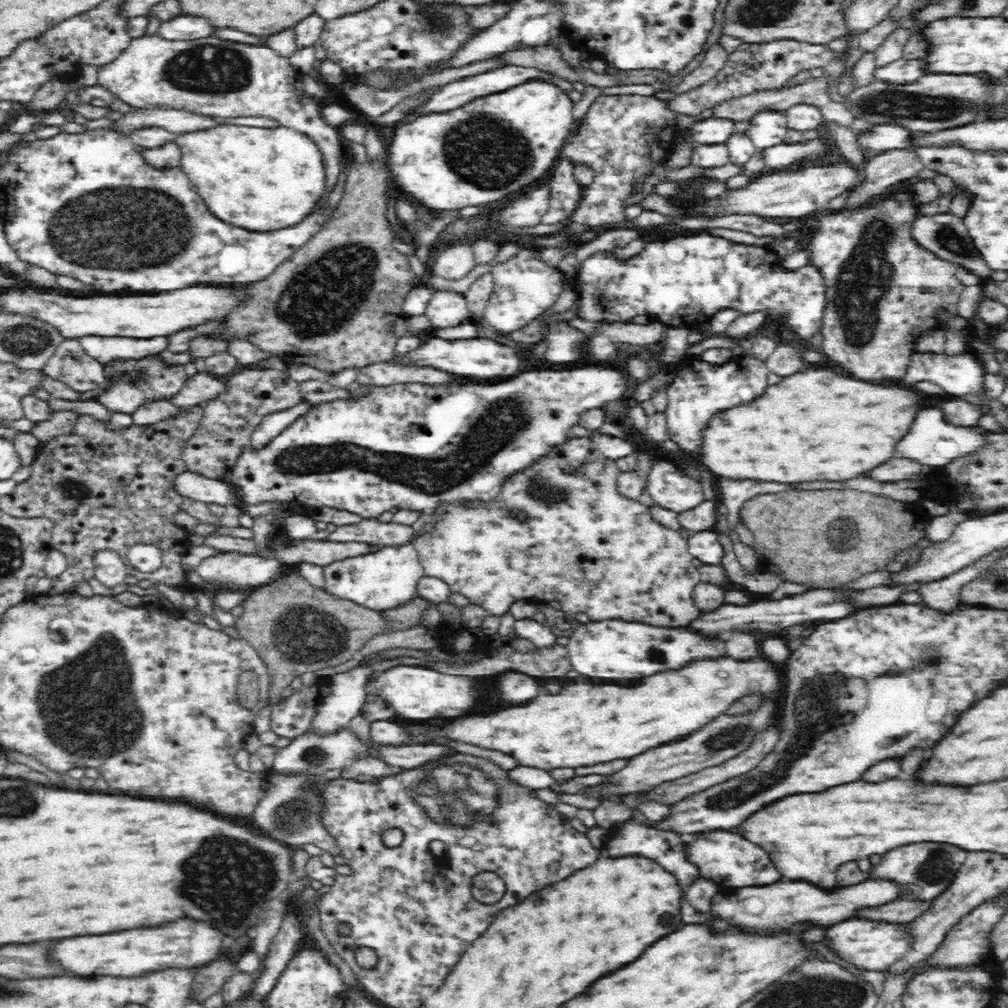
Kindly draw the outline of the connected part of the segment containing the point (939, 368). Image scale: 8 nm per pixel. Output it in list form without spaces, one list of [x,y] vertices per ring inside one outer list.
[[[913,352],[910,358],[906,382],[932,382],[938,384],[944,392],[954,396],[980,396],[986,372],[983,366],[972,358],[973,354],[922,354]]]

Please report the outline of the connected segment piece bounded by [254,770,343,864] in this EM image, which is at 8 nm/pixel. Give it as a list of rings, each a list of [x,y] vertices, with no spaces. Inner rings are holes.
[[[273,770],[268,771],[265,774],[264,794],[260,800],[260,808],[258,808],[258,812],[254,812],[254,822],[260,828],[266,828],[266,832],[270,832],[270,836],[284,844],[301,846],[301,844],[312,842],[322,850],[330,852],[334,862],[343,864],[343,856],[339,852],[338,845],[331,836],[327,835],[322,824],[319,823],[318,812],[321,809],[321,800],[313,792],[301,790],[304,779],[317,781],[317,777],[314,776],[284,776]]]

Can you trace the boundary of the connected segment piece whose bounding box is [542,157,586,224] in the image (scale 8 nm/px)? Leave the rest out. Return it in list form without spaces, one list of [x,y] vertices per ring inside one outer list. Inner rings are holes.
[[[560,157],[555,165],[555,172],[552,178],[552,185],[554,190],[552,196],[552,216],[546,214],[542,218],[542,224],[554,224],[564,220],[566,216],[573,214],[574,210],[578,208],[580,200],[582,200],[583,188],[577,182],[573,174],[573,162],[568,158]]]

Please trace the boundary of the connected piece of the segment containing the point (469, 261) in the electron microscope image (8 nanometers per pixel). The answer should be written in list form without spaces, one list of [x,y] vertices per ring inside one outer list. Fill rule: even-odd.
[[[458,244],[454,248],[446,248],[432,257],[434,264],[429,271],[448,280],[458,280],[475,267],[473,255],[471,246]]]

